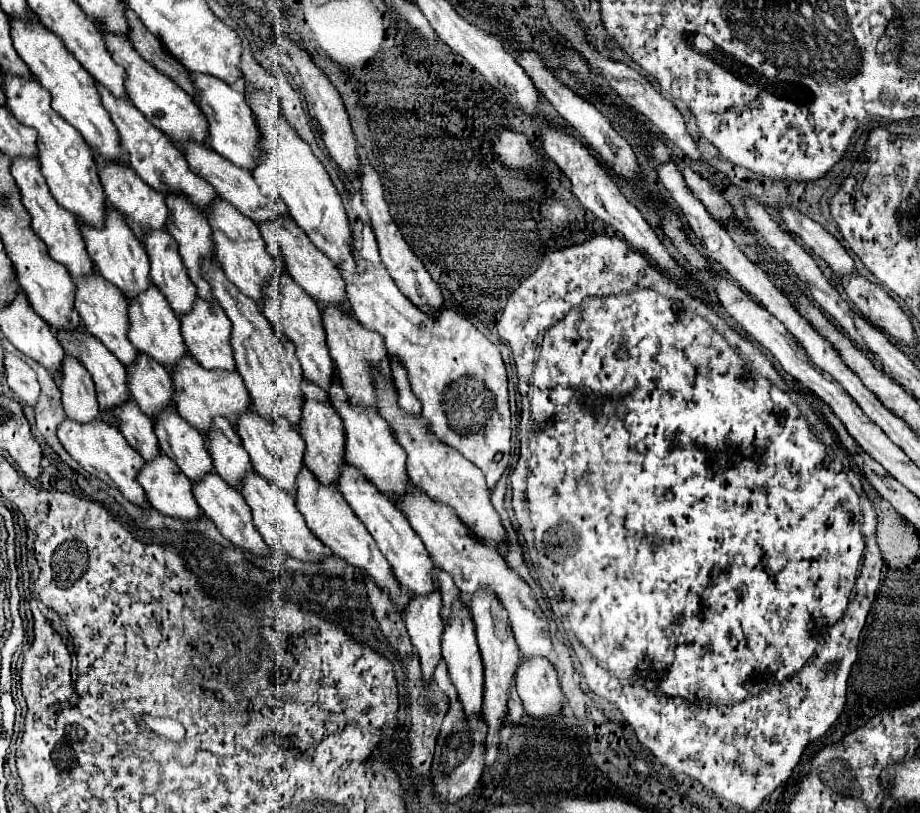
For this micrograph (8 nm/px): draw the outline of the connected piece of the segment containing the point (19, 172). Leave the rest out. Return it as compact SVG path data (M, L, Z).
M21 157L21 159L15 159L13 165L11 165L11 175L15 177L15 183L21 191L21 203L25 205L25 209L29 211L31 215L31 229L39 235L39 239L47 245L47 251L49 255L59 261L61 265L65 265L69 269L69 273L73 277L87 277L87 275L93 275L95 273L95 265L91 261L91 257L87 255L87 245L81 237L81 231L79 231L79 223L77 223L77 217L69 211L65 211L57 201L55 197L51 195L49 191L49 185L41 173L41 167L37 163L37 159L27 159L27 157Z

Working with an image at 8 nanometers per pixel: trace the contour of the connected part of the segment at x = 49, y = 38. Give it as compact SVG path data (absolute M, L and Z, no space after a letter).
M37 17L31 23L11 19L11 37L13 37L13 45L19 53L19 57L27 63L27 67L33 71L37 81L51 93L53 109L57 109L57 113L63 115L65 121L71 123L83 135L87 145L93 147L101 159L127 163L129 153L121 145L121 135L119 135L115 123L111 121L109 111L101 105L101 97L95 87L95 79L65 49L65 45L59 41L59 37L55 37L51 31L41 27Z

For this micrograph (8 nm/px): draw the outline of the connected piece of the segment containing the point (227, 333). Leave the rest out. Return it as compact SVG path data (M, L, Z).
M197 299L193 305L193 311L183 315L179 321L181 321L181 333L185 339L187 351L199 365L203 365L205 369L235 371L235 357L231 347L231 321L217 303L207 305L207 301Z

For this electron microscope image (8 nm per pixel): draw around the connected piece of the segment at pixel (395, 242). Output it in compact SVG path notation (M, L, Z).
M361 163L361 173L359 173L359 191L361 191L361 197L363 197L363 203L369 211L369 221L371 221L371 227L373 227L373 233L377 237L377 245L379 245L379 255L381 255L381 261L385 265L385 269L389 271L389 275L393 277L395 285L399 287L399 291L415 305L419 305L423 311L437 311L443 307L443 295L441 295L441 289L439 285L431 279L431 275L427 273L427 269L423 267L423 263L419 261L419 257L411 251L411 247L407 245L407 241L403 239L397 223L393 221L391 213L389 213L389 207L387 207L387 201L383 197L383 185L379 181L379 175L377 171L373 169L371 163Z

